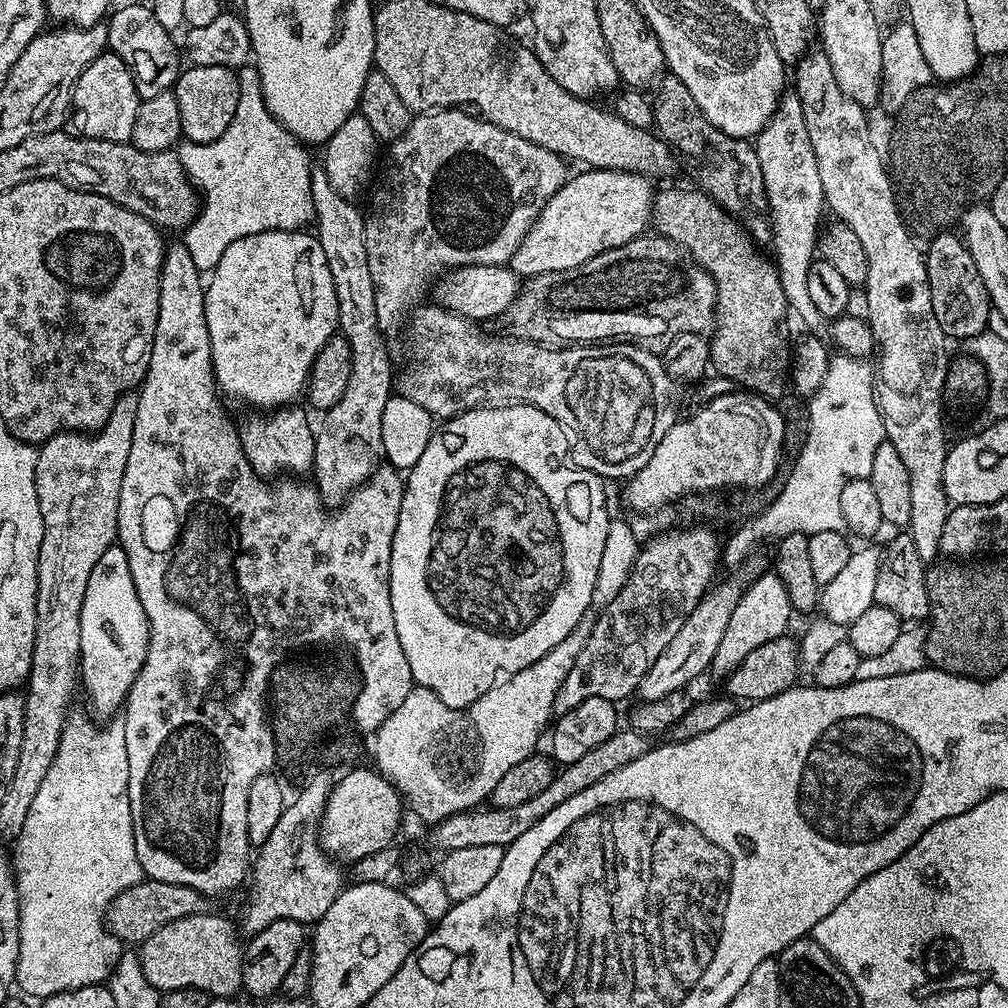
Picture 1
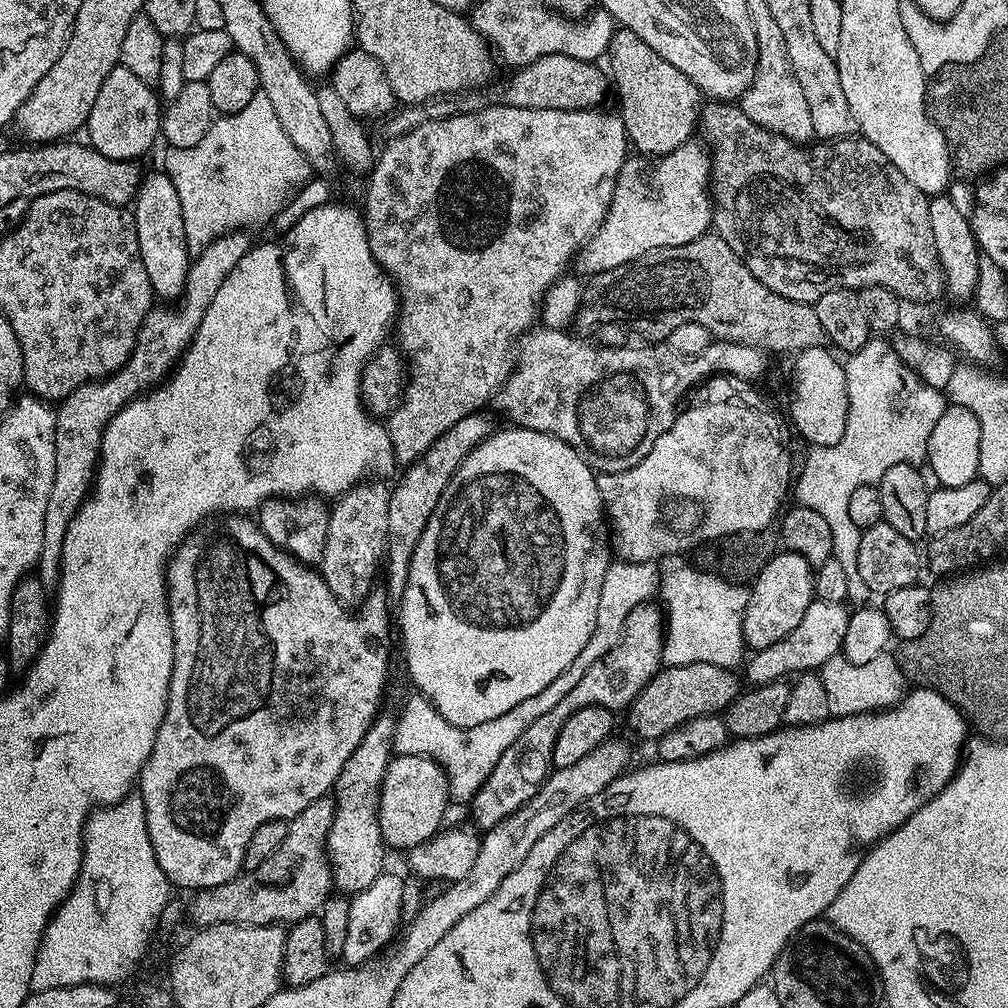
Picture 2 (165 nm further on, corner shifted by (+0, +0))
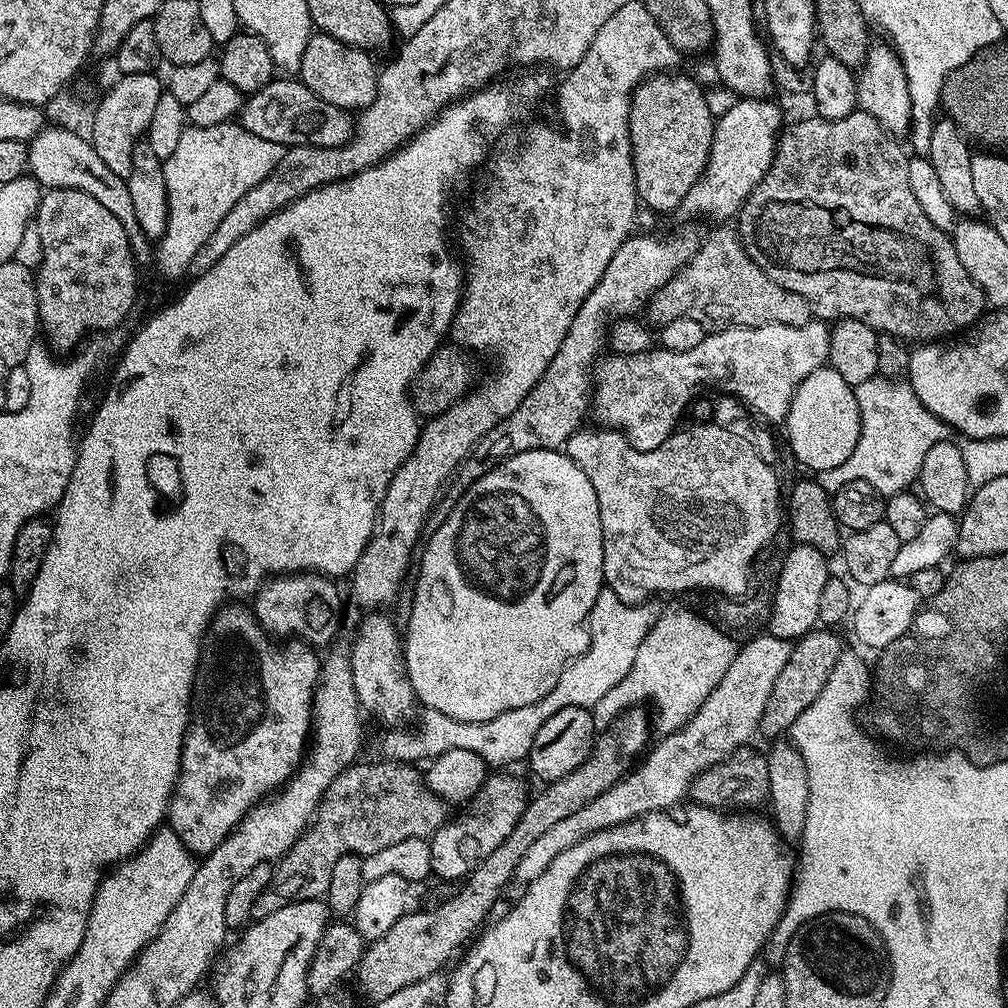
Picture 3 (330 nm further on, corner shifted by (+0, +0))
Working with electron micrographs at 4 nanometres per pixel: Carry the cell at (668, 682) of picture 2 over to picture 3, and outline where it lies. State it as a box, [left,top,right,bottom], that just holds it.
[354,708,650,1001]

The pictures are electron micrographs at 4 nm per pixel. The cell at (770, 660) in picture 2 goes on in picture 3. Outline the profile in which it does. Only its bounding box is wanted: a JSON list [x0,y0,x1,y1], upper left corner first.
[515,634,794,885]

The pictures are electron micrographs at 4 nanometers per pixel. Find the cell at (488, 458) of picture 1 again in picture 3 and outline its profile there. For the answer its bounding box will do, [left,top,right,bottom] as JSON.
[402,448,605,722]

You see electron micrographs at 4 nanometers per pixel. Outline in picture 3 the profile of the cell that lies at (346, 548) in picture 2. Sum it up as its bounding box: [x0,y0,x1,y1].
[347,615,418,730]

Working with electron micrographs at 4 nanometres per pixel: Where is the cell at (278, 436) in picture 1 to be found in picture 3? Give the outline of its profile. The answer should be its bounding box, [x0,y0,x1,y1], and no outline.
[254,574,340,646]

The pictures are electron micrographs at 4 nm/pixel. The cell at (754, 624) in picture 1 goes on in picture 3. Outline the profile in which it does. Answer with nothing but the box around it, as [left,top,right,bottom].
[766,544,830,642]

